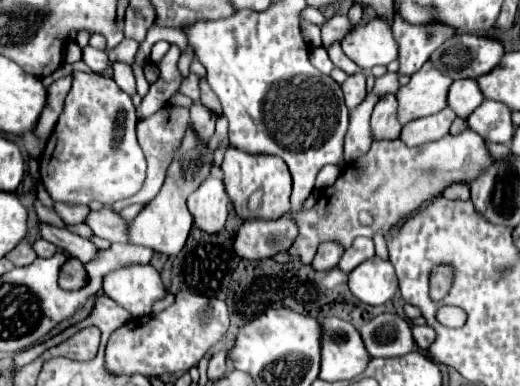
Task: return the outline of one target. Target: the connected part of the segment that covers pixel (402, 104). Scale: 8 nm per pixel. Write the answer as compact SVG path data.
M426 62L406 86L400 86L396 94L400 124L404 126L410 120L430 116L446 108L446 94L450 84L450 76Z

